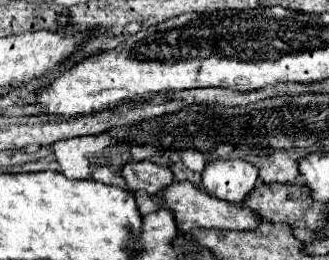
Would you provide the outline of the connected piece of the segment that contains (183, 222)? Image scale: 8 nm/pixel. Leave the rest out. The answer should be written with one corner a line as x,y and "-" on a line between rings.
173,182
169,188
163,190
161,198
165,200
165,208
173,210
177,218
177,226
181,232
191,232
195,228
219,228
219,230
255,230
263,218
259,218
251,208
241,204
229,204
219,200
211,194
205,194
191,182

